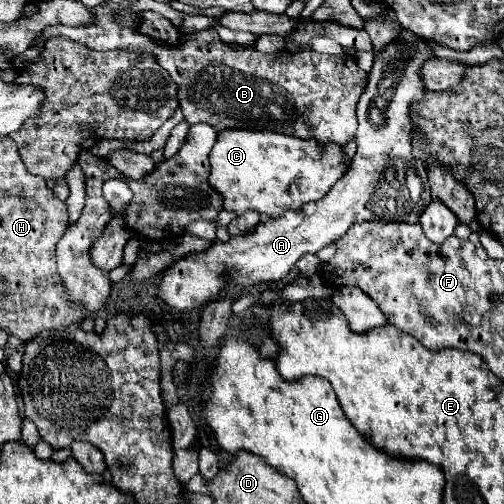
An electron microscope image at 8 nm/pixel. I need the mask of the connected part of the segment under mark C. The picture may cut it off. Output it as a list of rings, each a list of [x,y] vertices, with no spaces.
[[[221,130],[209,154],[209,162],[209,184],[223,198],[223,206],[237,216],[245,210],[257,210],[279,218],[285,210],[299,210],[307,202],[321,200],[347,172],[341,146],[333,146],[331,142],[321,146],[313,140],[271,130]]]

